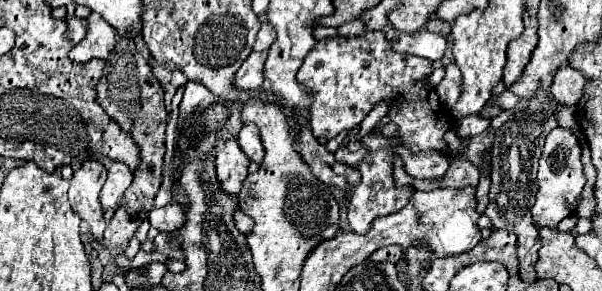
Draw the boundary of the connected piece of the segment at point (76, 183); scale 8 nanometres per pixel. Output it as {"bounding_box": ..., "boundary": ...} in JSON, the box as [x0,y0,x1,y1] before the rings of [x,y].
{"bounding_box":[69,159,107,239],"boundary":[[[85,159],[83,165],[73,173],[69,187],[69,203],[73,211],[89,225],[95,239],[103,239],[103,231],[107,227],[103,219],[103,209],[99,203],[99,191],[105,183],[107,169],[95,161]]]}

